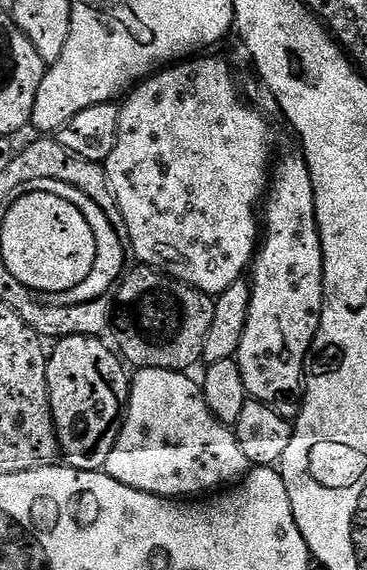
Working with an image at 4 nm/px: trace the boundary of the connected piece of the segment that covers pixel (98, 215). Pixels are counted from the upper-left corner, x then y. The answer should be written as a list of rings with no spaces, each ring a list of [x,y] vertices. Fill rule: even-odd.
[[[31,180],[31,184],[19,184],[17,190],[18,195],[34,194],[35,192],[47,192],[47,196],[59,196],[63,200],[75,204],[75,208],[79,208],[79,212],[83,212],[83,220],[87,220],[87,225],[91,227],[91,232],[95,236],[95,264],[91,264],[91,272],[87,276],[87,280],[83,280],[83,284],[71,288],[66,294],[52,295],[52,305],[74,306],[101,300],[109,289],[110,293],[120,283],[127,270],[127,265],[125,266],[127,246],[123,241],[122,231],[113,227],[109,219],[110,215],[103,212],[103,208],[99,208],[99,204],[95,204],[95,200],[91,200],[91,196],[87,196],[87,192],[79,192],[79,188],[75,188],[71,184],[62,184],[60,180]]]

